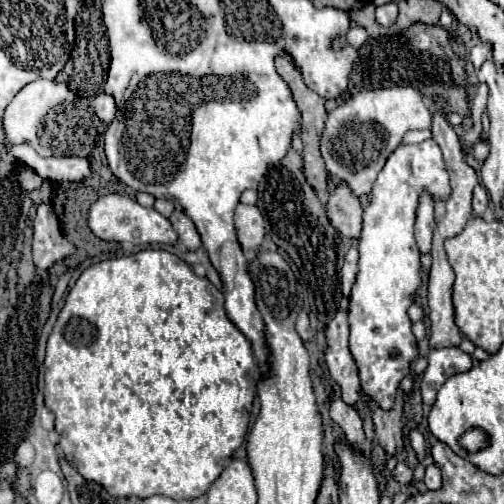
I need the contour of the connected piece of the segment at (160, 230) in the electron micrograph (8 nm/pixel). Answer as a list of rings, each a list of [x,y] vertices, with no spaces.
[[[106,195],[100,197],[92,207],[90,207],[90,217],[88,225],[94,231],[96,237],[104,241],[128,241],[134,245],[144,245],[144,243],[162,243],[162,245],[174,245],[178,241],[178,235],[174,233],[174,227],[170,221],[160,215],[156,209],[146,209],[134,199],[126,195]]]

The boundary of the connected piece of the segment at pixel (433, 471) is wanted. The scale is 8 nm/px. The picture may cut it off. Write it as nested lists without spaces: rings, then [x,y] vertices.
[[[434,463],[426,465],[426,477],[424,477],[424,483],[426,483],[428,489],[438,489],[438,487],[442,485],[442,473],[440,473],[440,469],[438,469]]]

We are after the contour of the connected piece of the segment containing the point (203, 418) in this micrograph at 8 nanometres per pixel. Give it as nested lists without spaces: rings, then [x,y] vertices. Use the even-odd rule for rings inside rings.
[[[148,249],[136,255],[100,261],[88,267],[74,287],[70,289],[66,303],[58,315],[58,321],[48,337],[46,347],[46,385],[44,385],[44,401],[46,407],[56,417],[56,433],[60,435],[60,447],[68,463],[88,481],[102,485],[114,497],[152,497],[164,495],[174,501],[196,499],[204,495],[210,485],[220,477],[224,459],[232,455],[244,441],[248,431],[250,413],[246,405],[254,403],[256,383],[258,383],[258,365],[250,347],[250,341],[236,329],[234,323],[226,317],[224,311],[224,295],[206,279],[198,277],[190,265],[186,265],[176,255],[162,249]]]

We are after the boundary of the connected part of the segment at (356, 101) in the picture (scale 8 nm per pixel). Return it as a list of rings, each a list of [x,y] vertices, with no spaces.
[[[394,85],[378,91],[362,91],[328,113],[326,129],[320,139],[320,153],[326,161],[326,169],[334,177],[346,181],[358,197],[372,191],[376,175],[384,167],[390,153],[402,143],[404,133],[412,129],[430,129],[430,123],[432,113],[426,99],[414,87]]]

